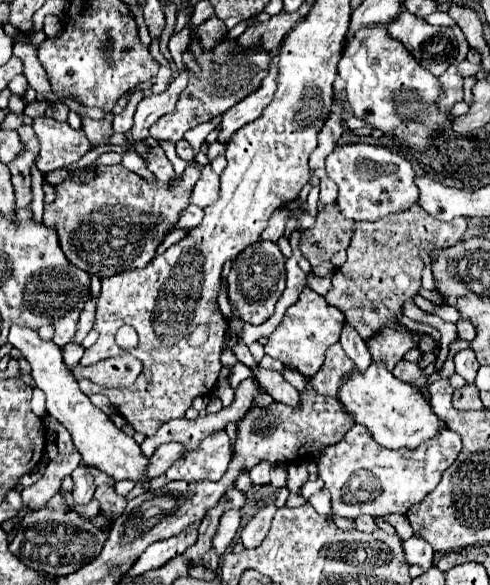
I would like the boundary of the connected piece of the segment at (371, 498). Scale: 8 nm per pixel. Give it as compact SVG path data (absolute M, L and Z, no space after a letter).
M354 424L338 444L322 452L316 464L318 476L332 496L334 516L358 518L366 514L378 518L390 512L406 514L412 504L422 502L438 486L442 472L454 464L460 450L460 436L452 430L444 430L438 438L418 446L418 450L390 450L374 442L366 426Z

